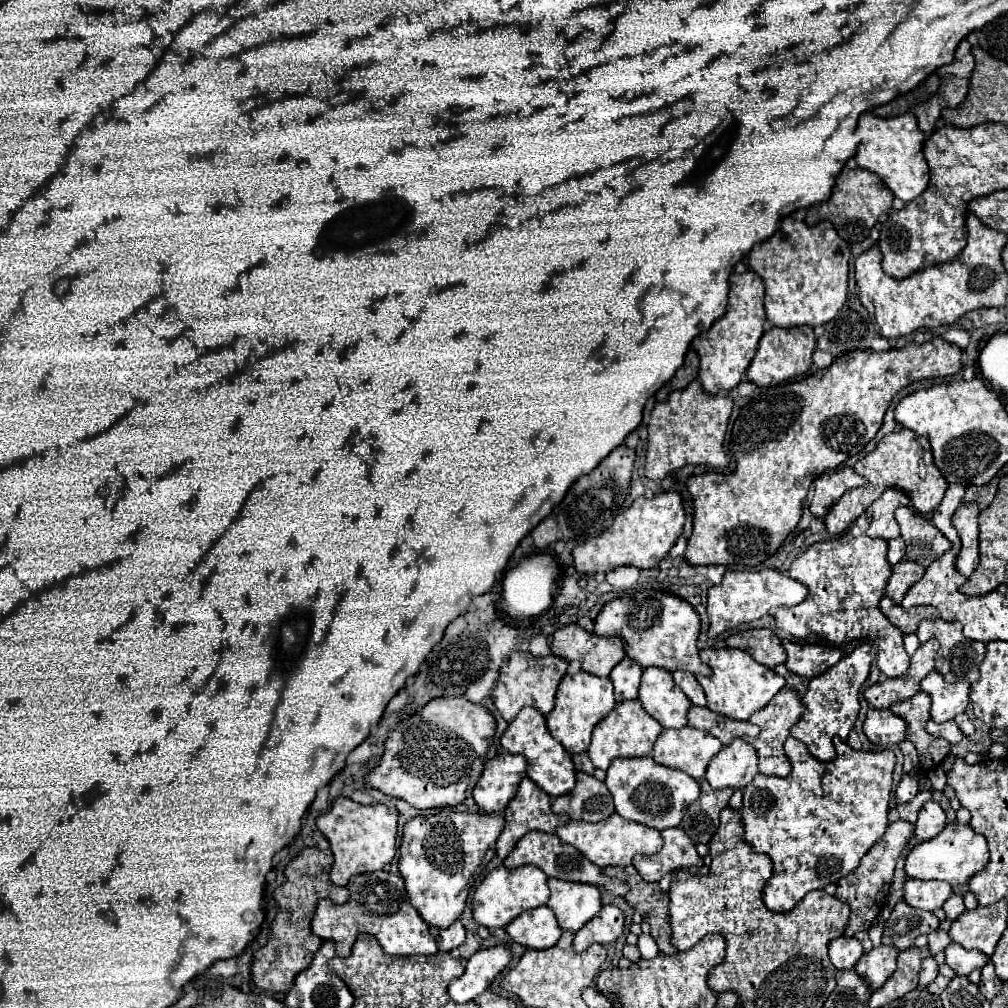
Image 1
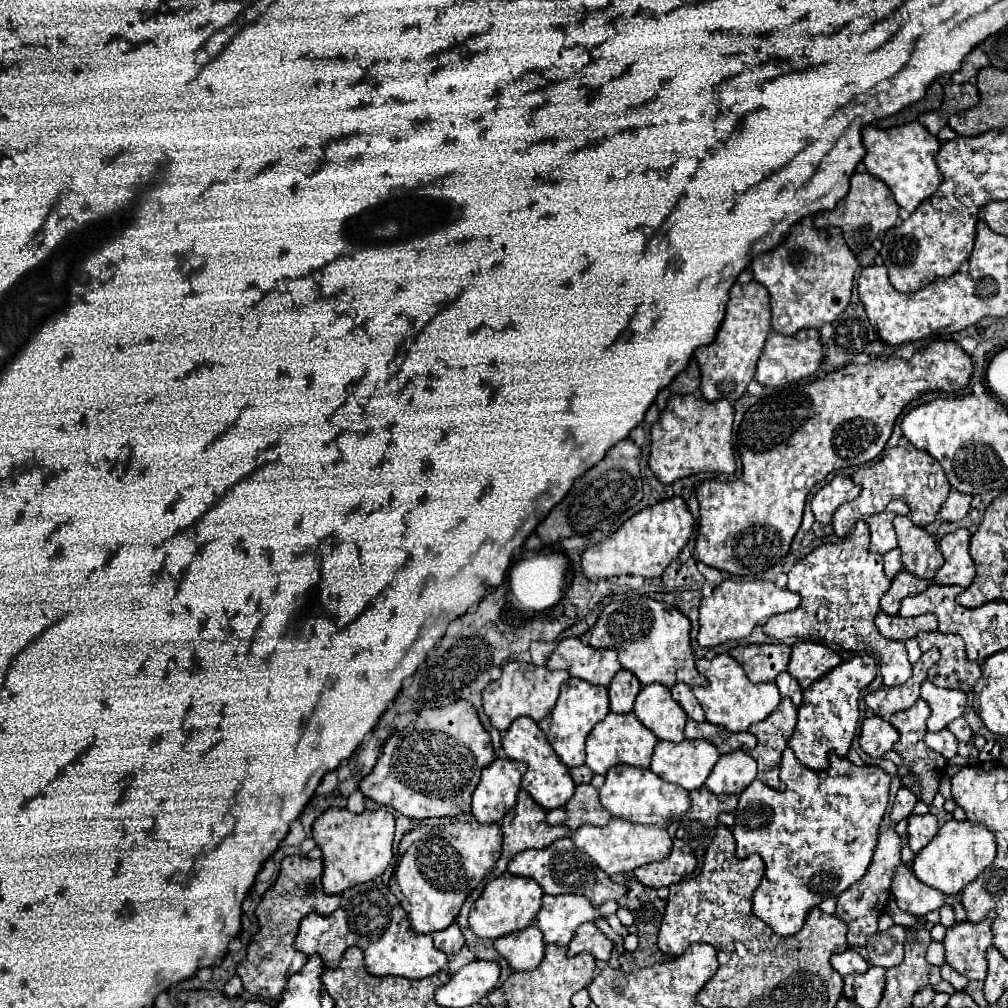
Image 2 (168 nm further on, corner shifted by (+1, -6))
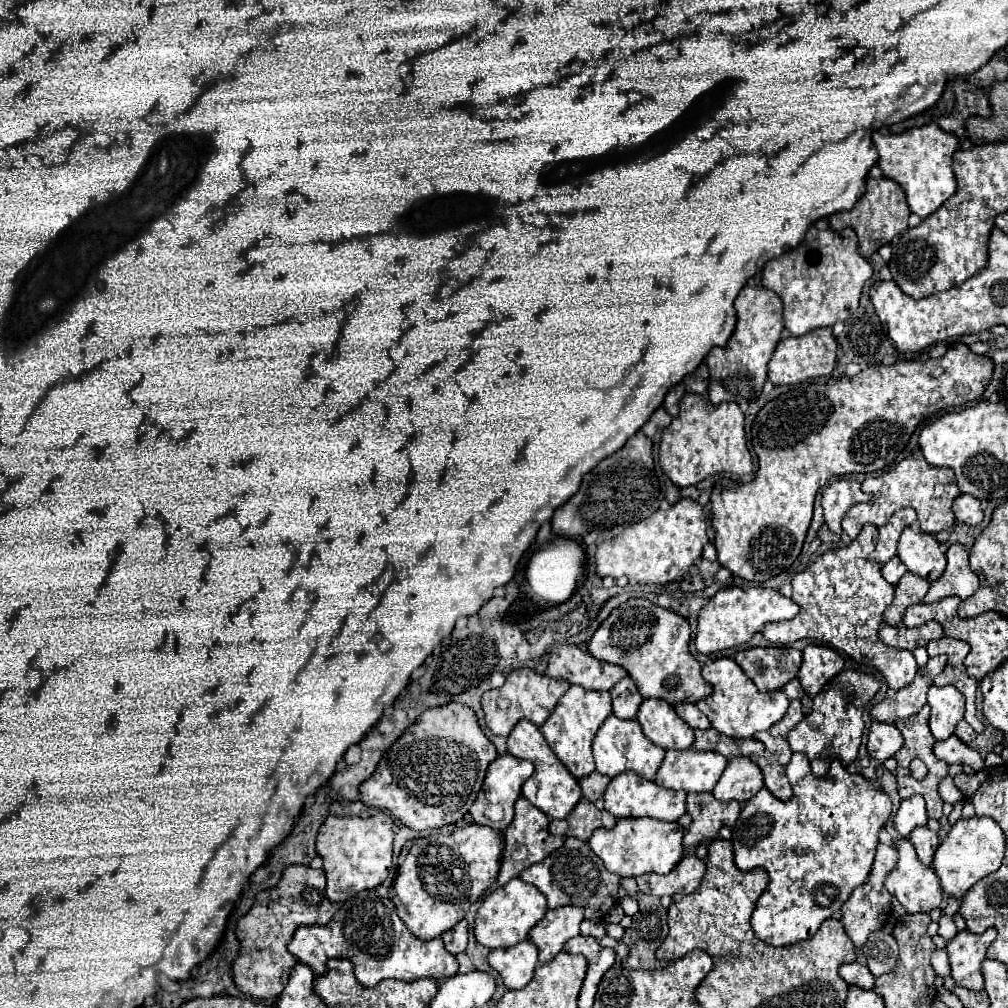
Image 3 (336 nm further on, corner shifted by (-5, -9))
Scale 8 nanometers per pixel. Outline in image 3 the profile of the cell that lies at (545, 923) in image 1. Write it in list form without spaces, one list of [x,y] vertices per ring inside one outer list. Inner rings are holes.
[[[529,940],[511,946],[511,950],[491,950],[489,954],[489,966],[499,972],[507,990],[523,988],[533,978],[537,964],[537,948]]]

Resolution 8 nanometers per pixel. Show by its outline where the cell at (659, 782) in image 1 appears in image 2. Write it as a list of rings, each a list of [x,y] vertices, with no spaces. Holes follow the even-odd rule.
[[[631,765],[611,767],[605,775],[605,785],[601,787],[599,797],[611,815],[647,827],[649,825],[667,827],[671,823],[677,823],[681,815],[685,815],[685,811],[689,809],[689,791],[669,781],[663,781],[651,769],[639,769]]]

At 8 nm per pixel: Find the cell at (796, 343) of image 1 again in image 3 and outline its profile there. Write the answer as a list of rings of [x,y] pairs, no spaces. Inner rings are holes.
[[[817,328],[805,336],[787,336],[779,342],[771,362],[769,362],[769,380],[773,384],[797,384],[807,378],[827,376],[833,372],[837,360],[837,340],[831,328]]]

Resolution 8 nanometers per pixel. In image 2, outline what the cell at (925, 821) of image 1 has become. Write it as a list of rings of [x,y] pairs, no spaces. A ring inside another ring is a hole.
[[[927,813],[927,815],[911,815],[909,817],[909,847],[917,855],[939,831],[937,817]]]

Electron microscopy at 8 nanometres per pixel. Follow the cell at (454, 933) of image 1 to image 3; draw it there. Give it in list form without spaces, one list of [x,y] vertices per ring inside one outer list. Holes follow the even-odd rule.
[[[461,920],[453,930],[449,930],[447,934],[443,934],[441,938],[443,938],[443,942],[445,942],[445,948],[447,948],[451,954],[465,952],[465,948],[467,948],[467,938],[469,938],[469,924],[467,924],[467,920]]]

